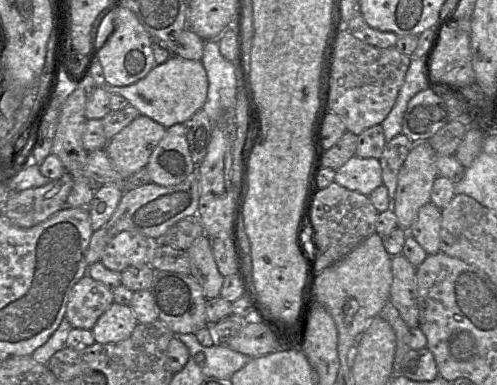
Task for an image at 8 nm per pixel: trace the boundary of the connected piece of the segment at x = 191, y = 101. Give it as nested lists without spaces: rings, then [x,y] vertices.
[[[172,55],[167,61],[156,65],[143,79],[128,86],[101,86],[109,94],[117,93],[128,100],[141,115],[169,128],[184,124],[202,109],[208,92],[208,77],[201,60],[189,60]]]

